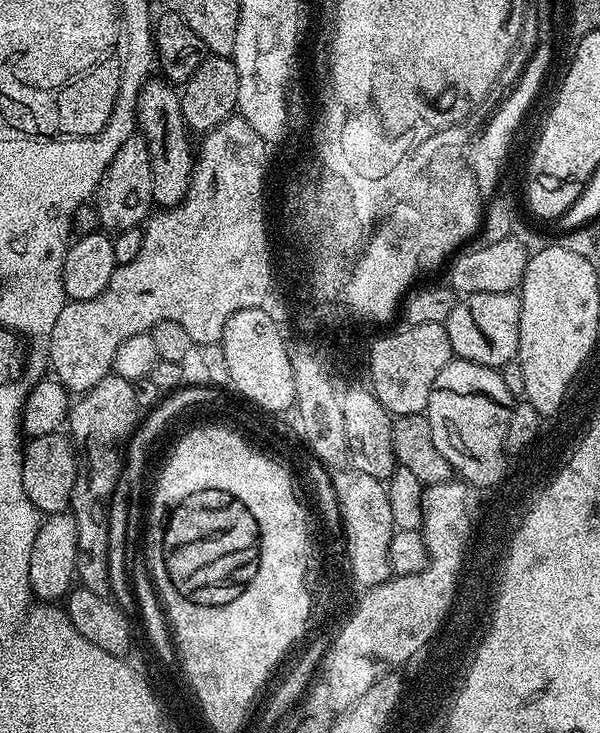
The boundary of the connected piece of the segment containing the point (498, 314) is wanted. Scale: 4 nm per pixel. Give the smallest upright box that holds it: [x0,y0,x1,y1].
[446,292,522,369]

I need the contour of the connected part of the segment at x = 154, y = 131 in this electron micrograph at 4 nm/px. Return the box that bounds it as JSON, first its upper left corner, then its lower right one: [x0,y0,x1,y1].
[136,78,194,209]

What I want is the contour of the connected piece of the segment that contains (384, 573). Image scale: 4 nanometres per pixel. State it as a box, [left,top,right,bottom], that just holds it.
[339,474,394,590]

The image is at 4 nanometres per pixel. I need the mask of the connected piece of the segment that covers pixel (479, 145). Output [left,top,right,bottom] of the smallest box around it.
[471,43,554,198]

